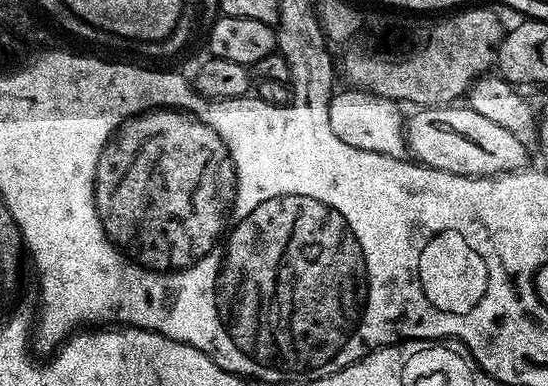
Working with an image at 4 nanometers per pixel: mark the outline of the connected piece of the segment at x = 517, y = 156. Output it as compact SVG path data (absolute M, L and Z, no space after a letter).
M468 105L423 107L413 113L405 123L405 140L418 164L468 177L517 172L530 166L526 142Z

